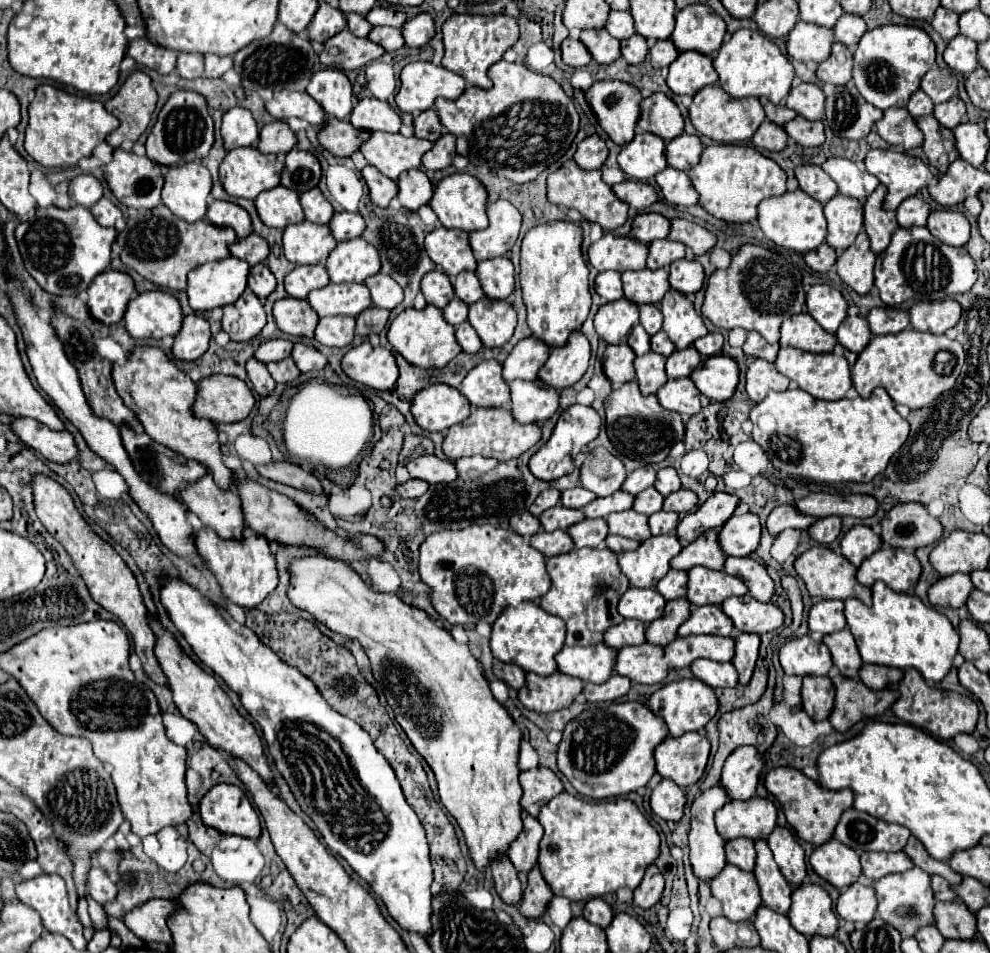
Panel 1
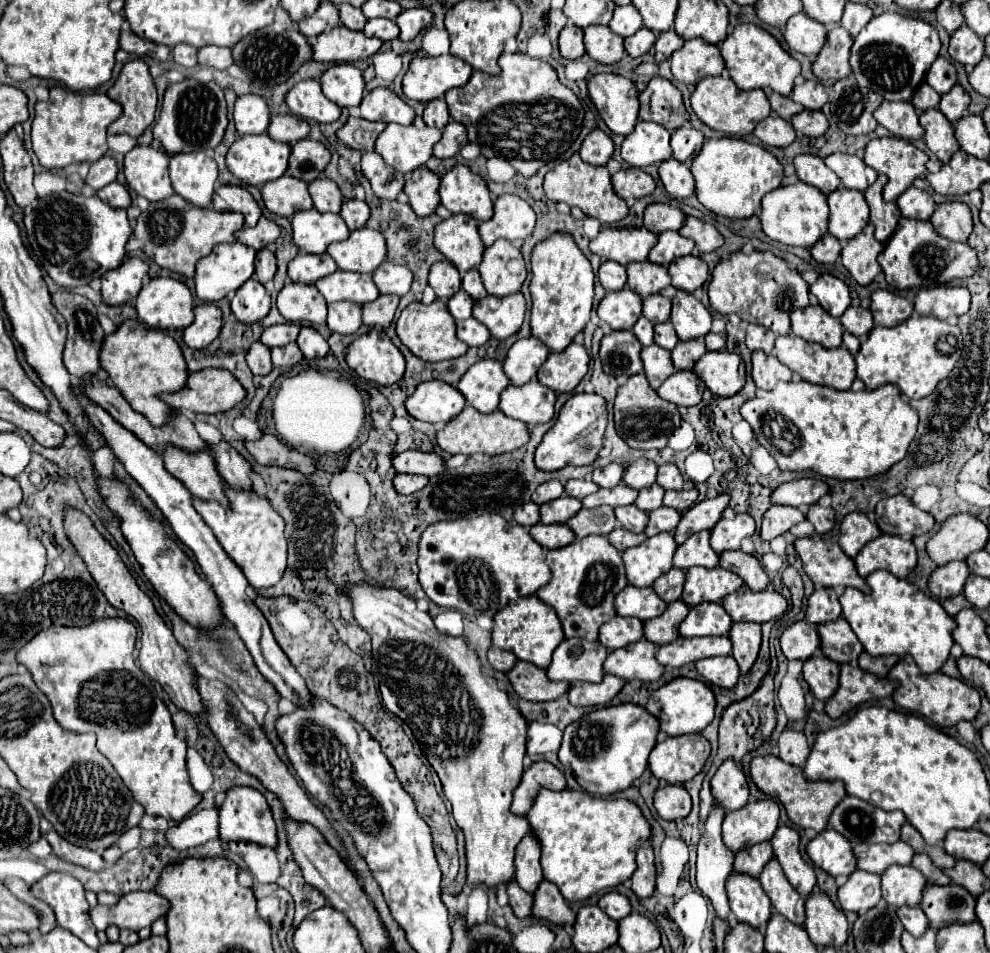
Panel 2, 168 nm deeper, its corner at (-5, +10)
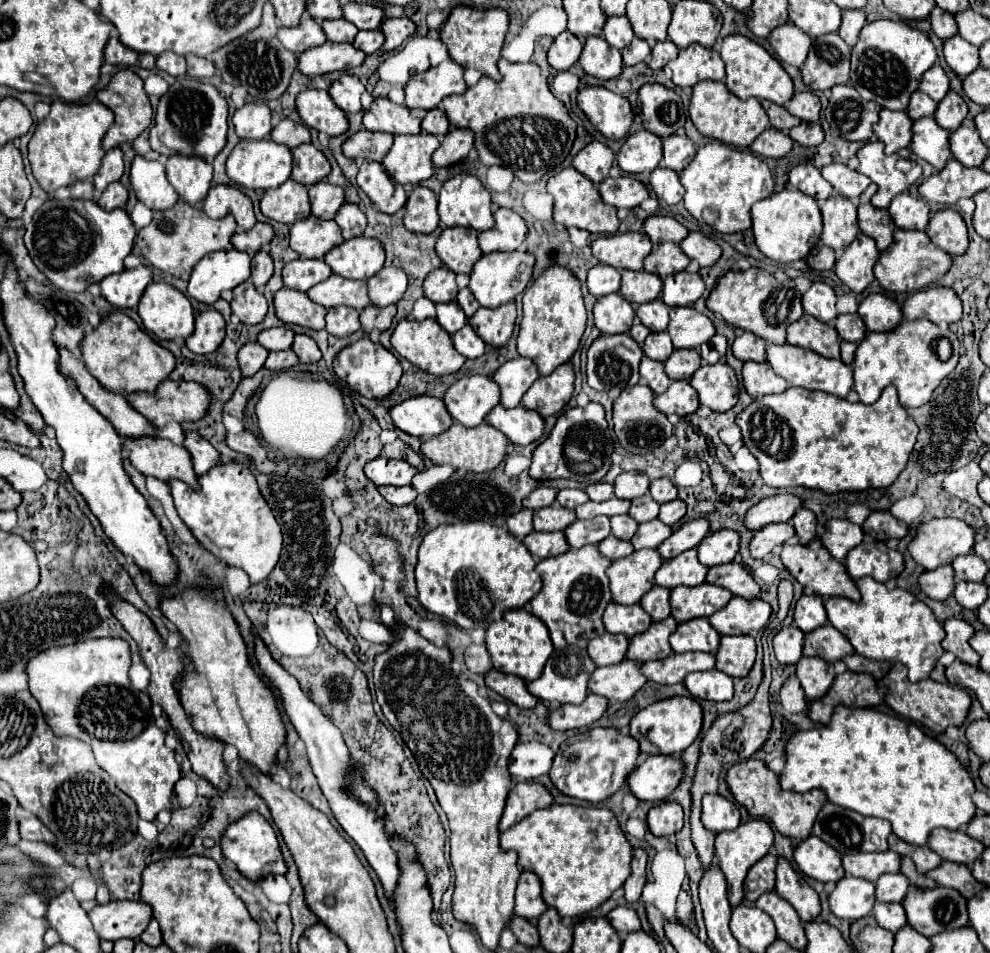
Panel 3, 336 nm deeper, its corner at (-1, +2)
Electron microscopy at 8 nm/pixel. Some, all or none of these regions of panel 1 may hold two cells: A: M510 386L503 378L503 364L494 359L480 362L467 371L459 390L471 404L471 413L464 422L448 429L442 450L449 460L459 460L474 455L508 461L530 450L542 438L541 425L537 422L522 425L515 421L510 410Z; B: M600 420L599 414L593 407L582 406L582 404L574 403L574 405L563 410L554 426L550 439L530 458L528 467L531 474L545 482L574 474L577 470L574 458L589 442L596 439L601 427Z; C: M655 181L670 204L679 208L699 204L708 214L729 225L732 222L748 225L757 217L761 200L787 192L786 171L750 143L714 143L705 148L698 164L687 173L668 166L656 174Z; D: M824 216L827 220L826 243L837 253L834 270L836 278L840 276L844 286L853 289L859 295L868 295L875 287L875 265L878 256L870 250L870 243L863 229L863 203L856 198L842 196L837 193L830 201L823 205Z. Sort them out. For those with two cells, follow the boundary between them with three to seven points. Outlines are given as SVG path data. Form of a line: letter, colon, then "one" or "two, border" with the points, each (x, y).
A: two, border (472, 408), (474, 406), (482, 408), (485, 406), (501, 406), (509, 409)
B: one
C: two, border (687, 172), (689, 180), (698, 194), (699, 203)
D: two, border (863, 230), (841, 254), (837, 255)

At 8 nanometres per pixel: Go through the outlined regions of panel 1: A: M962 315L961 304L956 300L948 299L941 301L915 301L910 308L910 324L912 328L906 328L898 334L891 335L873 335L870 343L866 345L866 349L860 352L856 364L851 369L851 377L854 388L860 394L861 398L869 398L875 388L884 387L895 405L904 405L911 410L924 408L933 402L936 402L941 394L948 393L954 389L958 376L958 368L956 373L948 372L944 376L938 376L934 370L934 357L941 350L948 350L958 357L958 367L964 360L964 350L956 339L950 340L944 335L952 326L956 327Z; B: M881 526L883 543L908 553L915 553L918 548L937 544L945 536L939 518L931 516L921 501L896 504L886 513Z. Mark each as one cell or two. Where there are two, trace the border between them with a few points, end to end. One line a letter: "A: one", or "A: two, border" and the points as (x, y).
A: two, border (911, 328), (927, 331), (943, 335)
B: one

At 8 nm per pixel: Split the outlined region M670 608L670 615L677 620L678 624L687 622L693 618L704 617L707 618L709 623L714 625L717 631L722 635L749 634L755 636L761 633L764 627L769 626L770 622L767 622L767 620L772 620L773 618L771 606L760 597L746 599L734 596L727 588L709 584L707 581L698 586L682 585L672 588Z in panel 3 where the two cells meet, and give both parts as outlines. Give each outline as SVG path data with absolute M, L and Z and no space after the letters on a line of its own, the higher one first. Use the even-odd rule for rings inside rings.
M707 581L698 586L676 586L671 589L670 615L678 624L697 617L708 619L724 608L733 597L734 594L727 588Z
M734 596L724 608L708 618L722 635L756 635L772 620L771 606L760 597L753 599Z

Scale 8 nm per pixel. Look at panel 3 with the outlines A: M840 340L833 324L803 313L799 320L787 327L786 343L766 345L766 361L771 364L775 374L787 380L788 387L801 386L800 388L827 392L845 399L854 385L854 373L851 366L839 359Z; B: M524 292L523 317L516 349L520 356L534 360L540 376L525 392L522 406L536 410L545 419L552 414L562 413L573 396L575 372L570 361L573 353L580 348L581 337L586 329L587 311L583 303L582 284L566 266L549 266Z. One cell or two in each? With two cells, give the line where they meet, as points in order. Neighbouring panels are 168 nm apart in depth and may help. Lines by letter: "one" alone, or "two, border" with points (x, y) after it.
A: two, border (786, 343), (812, 349), (825, 357), (838, 359)
B: two, border (569, 361), (564, 361), (550, 373), (540, 376)

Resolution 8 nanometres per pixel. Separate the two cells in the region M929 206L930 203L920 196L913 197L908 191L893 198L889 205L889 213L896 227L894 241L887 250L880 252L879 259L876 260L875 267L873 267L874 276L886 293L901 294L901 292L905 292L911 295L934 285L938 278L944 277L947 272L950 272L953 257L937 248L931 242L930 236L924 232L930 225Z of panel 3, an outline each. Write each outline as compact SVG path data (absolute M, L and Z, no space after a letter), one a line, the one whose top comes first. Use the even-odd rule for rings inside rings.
M905 191L893 198L888 209L896 228L924 231L930 225L929 206L930 203L920 196L913 197L908 191Z
M894 230L894 241L887 250L880 252L879 259L873 267L874 276L883 291L895 294L914 292L928 288L936 283L940 277L950 272L953 257L942 252L931 242L930 236L920 230Z

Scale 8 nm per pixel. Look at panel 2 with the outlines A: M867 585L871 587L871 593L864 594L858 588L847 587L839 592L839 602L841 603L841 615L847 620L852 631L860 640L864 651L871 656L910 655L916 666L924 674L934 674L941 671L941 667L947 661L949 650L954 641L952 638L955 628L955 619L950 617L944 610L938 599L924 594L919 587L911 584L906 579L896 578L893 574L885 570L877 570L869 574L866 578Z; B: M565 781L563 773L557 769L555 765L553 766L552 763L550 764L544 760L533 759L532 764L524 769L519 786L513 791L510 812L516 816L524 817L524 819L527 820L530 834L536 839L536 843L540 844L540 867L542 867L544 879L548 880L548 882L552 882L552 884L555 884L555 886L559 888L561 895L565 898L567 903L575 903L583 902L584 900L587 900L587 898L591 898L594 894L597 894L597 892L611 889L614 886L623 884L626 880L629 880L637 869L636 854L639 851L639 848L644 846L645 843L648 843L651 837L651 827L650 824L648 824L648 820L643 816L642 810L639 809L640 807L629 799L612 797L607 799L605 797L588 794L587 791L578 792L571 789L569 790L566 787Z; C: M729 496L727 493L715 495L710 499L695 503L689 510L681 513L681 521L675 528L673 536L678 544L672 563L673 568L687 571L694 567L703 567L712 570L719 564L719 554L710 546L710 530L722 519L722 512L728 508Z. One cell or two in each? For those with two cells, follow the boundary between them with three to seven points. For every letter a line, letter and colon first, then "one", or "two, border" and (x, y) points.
A: one
B: two, border (565, 788), (554, 790), (543, 787), (536, 794), (531, 805), (523, 814), (524, 816)
C: two, border (709, 531), (707, 529), (696, 531), (678, 545)

